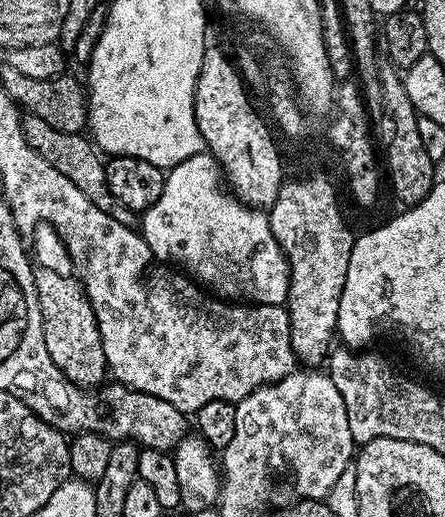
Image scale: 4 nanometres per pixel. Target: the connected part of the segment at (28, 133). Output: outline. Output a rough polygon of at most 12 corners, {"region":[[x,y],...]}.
{"region":[[23,116],[30,146],[104,215],[128,226],[135,210],[108,191],[106,161],[89,136]]}

